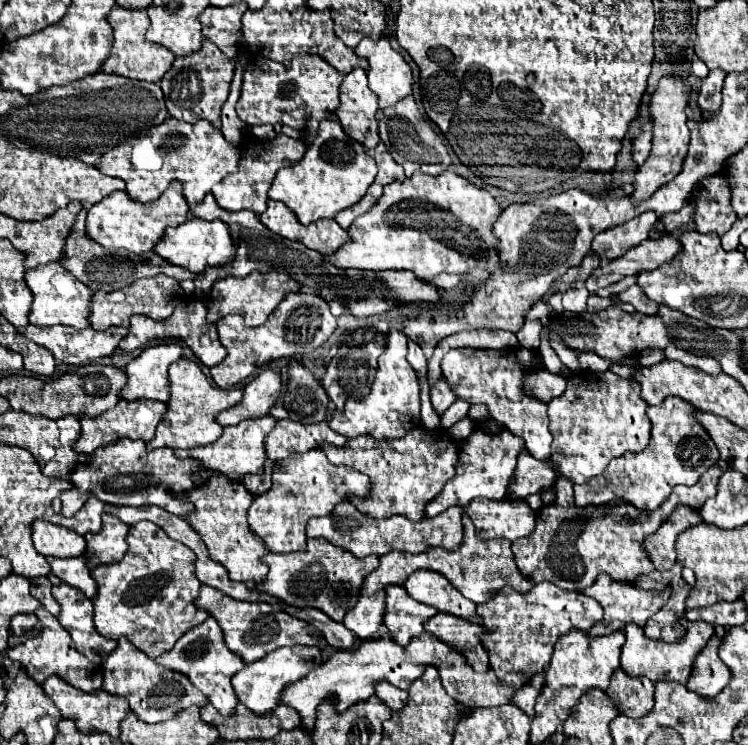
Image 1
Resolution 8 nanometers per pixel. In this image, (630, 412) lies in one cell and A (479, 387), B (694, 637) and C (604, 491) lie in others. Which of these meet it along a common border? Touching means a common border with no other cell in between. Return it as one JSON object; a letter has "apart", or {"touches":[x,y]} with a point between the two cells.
{"A":{"touches":[549,430]},"B":"apart","C":{"touches":[626,452]}}

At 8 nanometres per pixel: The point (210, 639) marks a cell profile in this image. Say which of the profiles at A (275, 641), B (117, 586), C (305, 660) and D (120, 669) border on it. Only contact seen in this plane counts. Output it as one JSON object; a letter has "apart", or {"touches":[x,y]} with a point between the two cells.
{"A":{"touches":[224,639]},"B":{"touches":[182,635]},"C":{"touches":[232,683]},"D":{"touches":[184,675]}}

